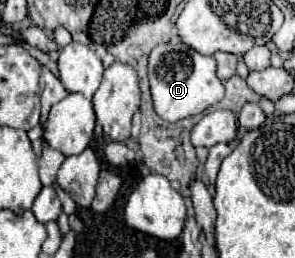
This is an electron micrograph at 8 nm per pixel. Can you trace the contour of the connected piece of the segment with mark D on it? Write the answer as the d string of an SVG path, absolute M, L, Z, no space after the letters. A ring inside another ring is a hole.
M183 42L159 44L149 56L149 82L155 112L165 122L179 122L183 118L205 112L209 106L221 102L225 96L223 82L215 76L215 58L203 56Z

